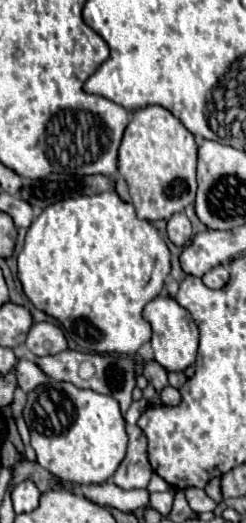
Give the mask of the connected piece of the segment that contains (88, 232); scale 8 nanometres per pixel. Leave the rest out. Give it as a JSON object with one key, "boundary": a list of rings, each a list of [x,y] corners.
{"boundary":[[[106,191],[106,193],[98,193],[98,195],[74,195],[66,199],[62,199],[53,203],[50,207],[46,207],[30,225],[28,233],[26,233],[26,243],[22,253],[18,255],[18,279],[24,287],[26,297],[32,301],[32,305],[40,311],[44,311],[46,315],[54,317],[64,331],[68,333],[68,337],[72,337],[82,349],[86,351],[94,351],[94,353],[128,353],[134,355],[144,343],[150,341],[152,337],[152,327],[150,323],[142,317],[144,307],[156,299],[162,291],[164,279],[170,273],[170,251],[166,247],[166,243],[160,239],[158,229],[150,223],[150,221],[142,221],[136,217],[136,211],[132,207],[132,203],[126,203],[120,199],[120,195],[116,191]]]}

